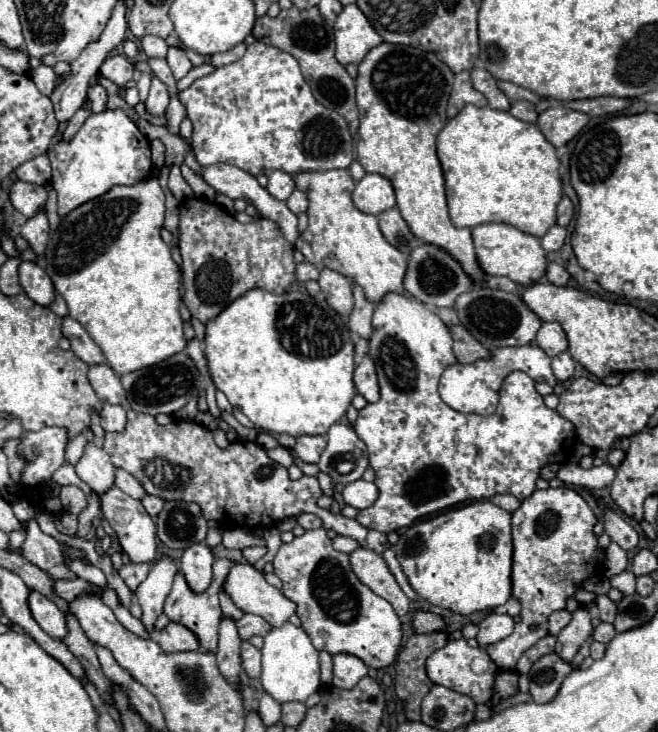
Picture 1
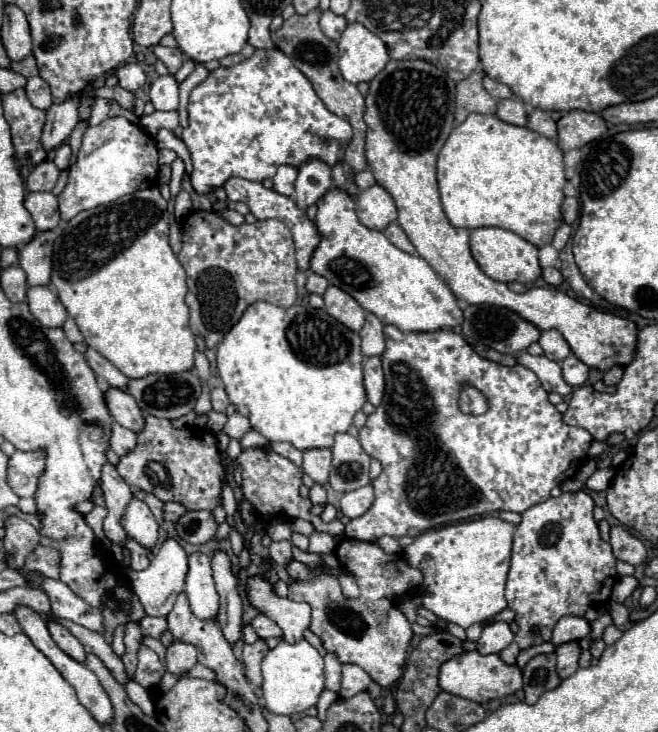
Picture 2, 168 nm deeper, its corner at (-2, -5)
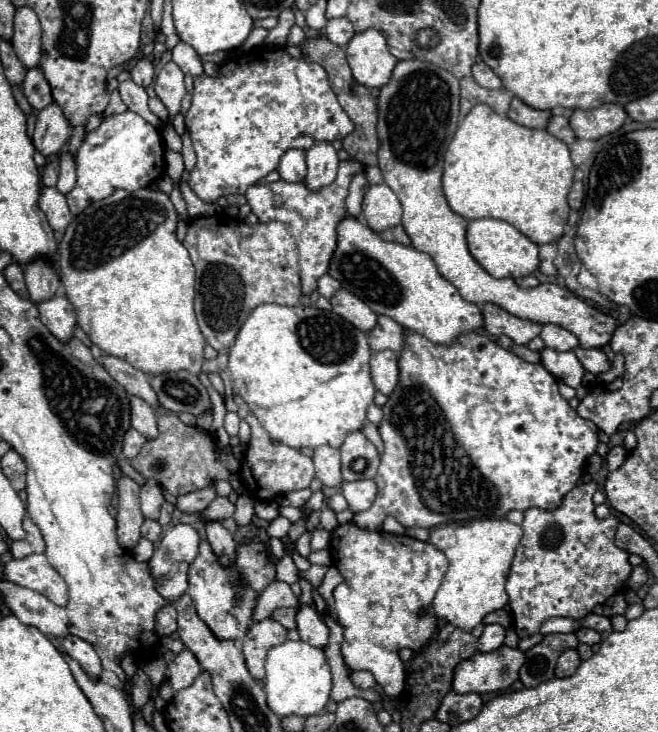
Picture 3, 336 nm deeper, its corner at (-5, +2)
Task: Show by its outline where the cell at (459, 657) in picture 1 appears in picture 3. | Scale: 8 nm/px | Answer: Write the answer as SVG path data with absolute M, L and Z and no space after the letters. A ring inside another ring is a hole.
M499 647L491 653L475 653L455 667L455 693L493 693L509 689L519 679L525 655L519 649Z

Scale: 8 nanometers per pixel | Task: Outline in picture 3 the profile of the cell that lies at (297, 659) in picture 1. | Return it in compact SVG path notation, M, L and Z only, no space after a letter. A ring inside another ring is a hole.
M285 641L273 647L265 659L265 693L267 705L279 715L317 715L325 709L331 691L331 671L325 661L325 653L319 647L307 645L305 641Z

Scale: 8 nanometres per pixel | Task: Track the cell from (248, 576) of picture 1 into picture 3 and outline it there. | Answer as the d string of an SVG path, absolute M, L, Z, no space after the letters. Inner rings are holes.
M299 603L295 621L297 621L297 633L299 633L301 641L305 641L309 645L315 645L315 647L325 647L327 645L329 629L321 621L321 617L317 615L315 605Z

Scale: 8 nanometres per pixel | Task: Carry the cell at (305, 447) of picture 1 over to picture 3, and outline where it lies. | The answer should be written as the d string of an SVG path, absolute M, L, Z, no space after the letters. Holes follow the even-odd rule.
M317 447L313 453L313 463L317 471L317 479L327 487L339 487L343 483L339 471L339 451L333 447Z

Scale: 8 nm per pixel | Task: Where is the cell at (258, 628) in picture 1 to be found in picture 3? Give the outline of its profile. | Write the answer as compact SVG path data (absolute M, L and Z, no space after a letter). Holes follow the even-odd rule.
M289 607L289 609L275 609L271 619L273 621L279 621L285 629L295 629L295 607Z

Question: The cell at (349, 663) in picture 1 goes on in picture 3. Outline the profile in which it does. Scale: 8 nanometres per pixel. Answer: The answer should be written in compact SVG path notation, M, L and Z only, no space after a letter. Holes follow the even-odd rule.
M351 671L351 681L355 687L359 689L369 689L369 687L375 687L375 677L369 673L369 671Z

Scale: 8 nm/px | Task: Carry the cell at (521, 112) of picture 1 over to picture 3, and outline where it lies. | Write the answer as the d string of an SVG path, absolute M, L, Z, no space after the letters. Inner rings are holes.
M551 115L551 121L547 123L547 131L553 137L557 137L557 139L561 139L565 143L573 143L575 141L575 135L573 135L573 131L569 127L569 121L563 115Z

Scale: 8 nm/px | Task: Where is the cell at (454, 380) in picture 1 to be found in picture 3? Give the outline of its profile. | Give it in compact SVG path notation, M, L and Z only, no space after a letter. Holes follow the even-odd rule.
M541 349L541 365L557 379L557 381L565 381L565 385L569 387L579 387L581 379L585 375L583 365L579 363L579 359L575 357L573 351L553 351L553 349Z

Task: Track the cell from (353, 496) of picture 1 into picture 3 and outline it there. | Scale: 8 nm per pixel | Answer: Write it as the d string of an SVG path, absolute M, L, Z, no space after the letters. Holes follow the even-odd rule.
M365 479L365 481L353 481L353 483L343 483L343 497L349 503L349 509L353 513L365 511L371 507L371 503L375 501L377 495L377 485L373 479Z

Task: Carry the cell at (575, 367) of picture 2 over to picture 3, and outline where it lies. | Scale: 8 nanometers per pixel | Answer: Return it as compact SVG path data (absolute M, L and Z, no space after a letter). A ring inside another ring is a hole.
M577 347L573 353L577 355L581 365L589 373L597 375L597 373L603 373L603 371L609 369L609 361L607 361L607 357L605 357L605 353L601 349L583 349L583 347Z

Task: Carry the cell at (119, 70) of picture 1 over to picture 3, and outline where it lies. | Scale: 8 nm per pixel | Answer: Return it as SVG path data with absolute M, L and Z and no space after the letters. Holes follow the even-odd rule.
M145 57L139 59L139 61L135 63L135 67L131 69L131 81L137 83L139 87L147 87L147 85L153 81L153 75L155 75L153 65L151 65L151 61L145 59Z

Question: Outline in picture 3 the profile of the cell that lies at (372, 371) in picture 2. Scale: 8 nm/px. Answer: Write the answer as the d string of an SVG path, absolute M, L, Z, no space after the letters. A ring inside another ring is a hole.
M379 351L371 355L371 377L383 395L389 395L397 385L397 353L395 351Z

